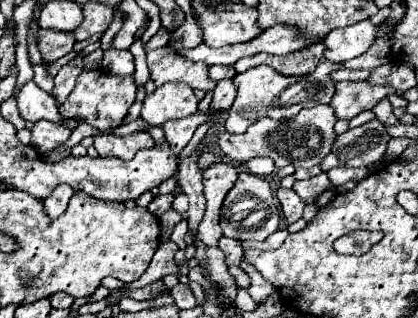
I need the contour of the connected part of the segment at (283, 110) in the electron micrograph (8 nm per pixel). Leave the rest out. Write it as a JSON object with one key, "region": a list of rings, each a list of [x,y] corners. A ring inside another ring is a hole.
{"region":[[[325,61],[325,63],[319,63],[311,75],[305,75],[305,77],[285,77],[285,75],[275,73],[267,65],[259,65],[259,67],[247,69],[245,73],[235,75],[233,83],[237,85],[237,99],[227,111],[225,129],[229,133],[243,133],[243,129],[253,125],[261,117],[271,117],[271,119],[289,117],[291,119],[305,107],[323,105],[323,103],[331,101],[335,83],[329,79],[329,73],[335,69],[339,69],[339,65]]]}

